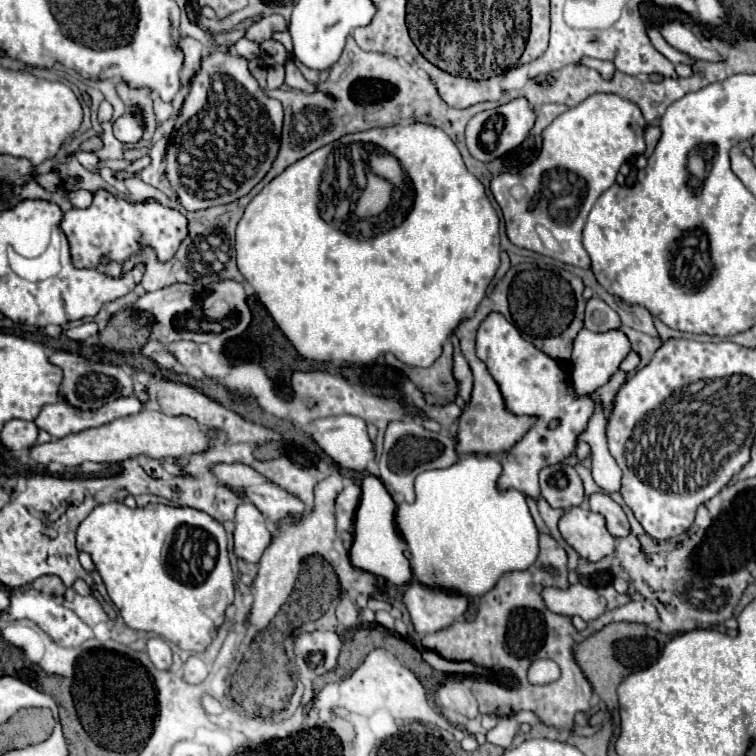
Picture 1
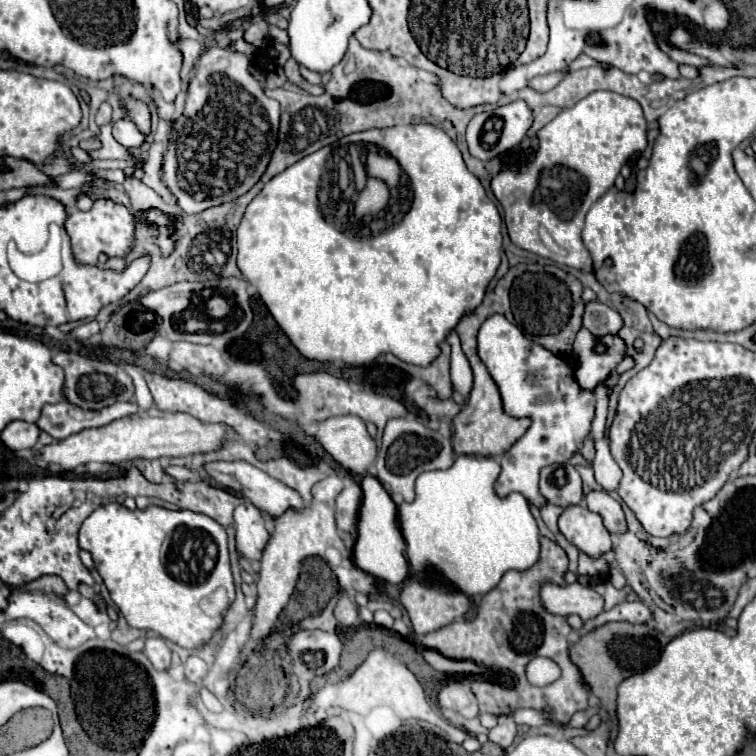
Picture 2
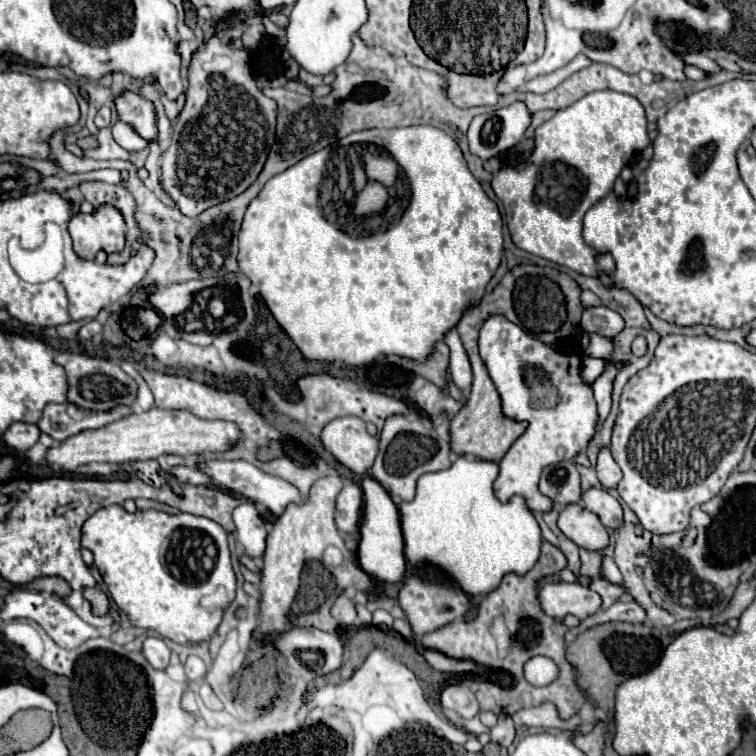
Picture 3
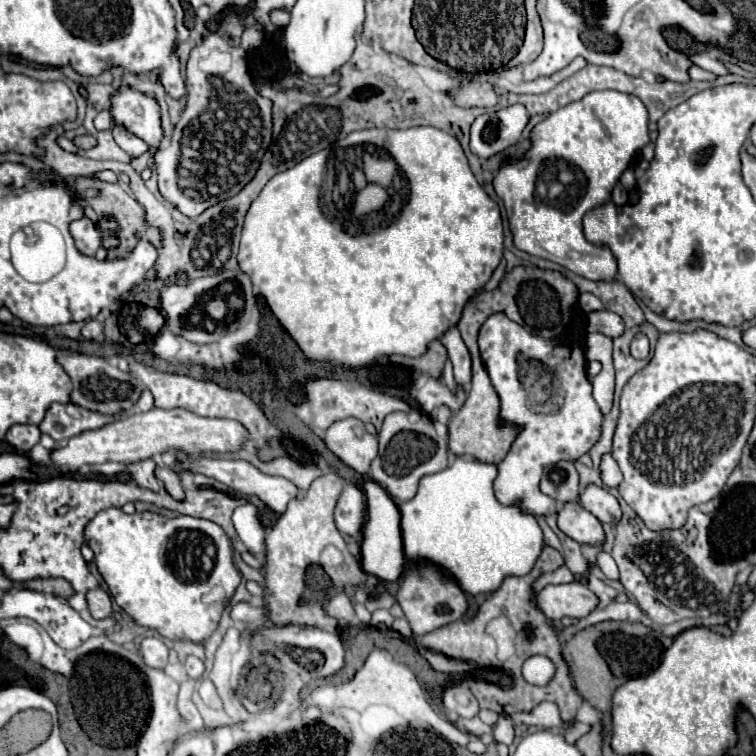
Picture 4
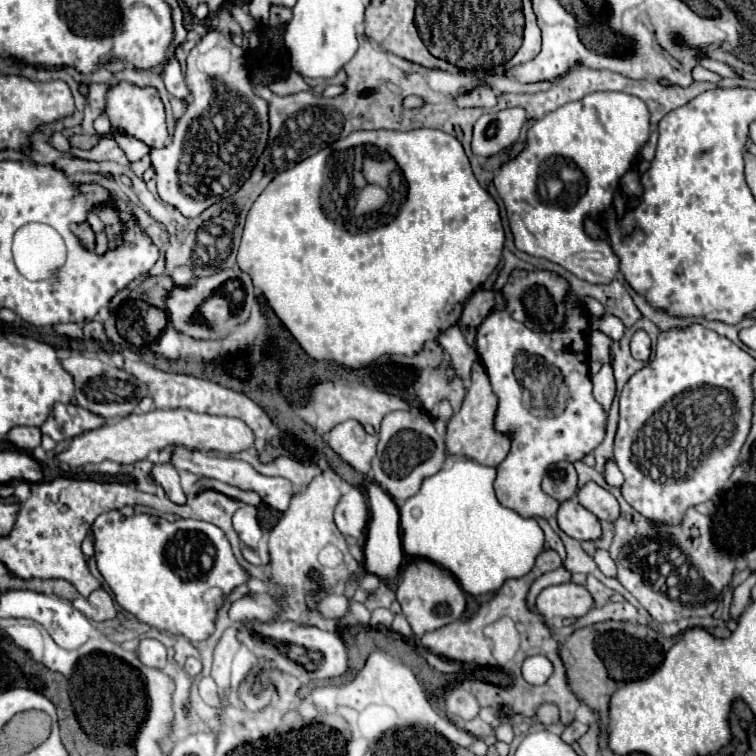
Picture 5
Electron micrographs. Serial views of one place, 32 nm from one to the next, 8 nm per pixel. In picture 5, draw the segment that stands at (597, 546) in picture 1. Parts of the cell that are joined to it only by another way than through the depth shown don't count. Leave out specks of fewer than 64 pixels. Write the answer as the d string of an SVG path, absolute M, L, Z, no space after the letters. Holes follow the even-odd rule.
M576 498L564 500L558 508L558 526L576 540L596 540L600 538L600 522L588 512Z

